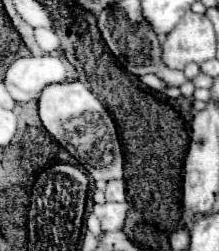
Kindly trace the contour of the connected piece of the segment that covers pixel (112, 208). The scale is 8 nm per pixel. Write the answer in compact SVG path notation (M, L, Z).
M123 201L123 203L95 203L93 205L93 213L99 217L101 221L101 229L103 231L115 231L115 229L123 229L123 221L127 217L127 211L131 209L131 203Z

